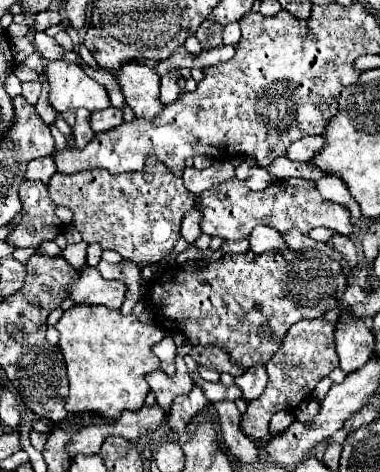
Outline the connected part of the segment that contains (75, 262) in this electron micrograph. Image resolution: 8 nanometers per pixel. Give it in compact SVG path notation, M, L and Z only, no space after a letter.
M86 242L68 244L68 246L62 250L62 258L64 258L68 264L72 264L76 270L82 270L82 268L86 268L86 248L88 248Z

